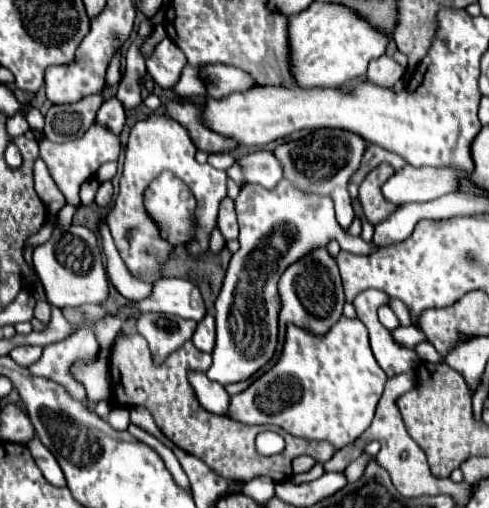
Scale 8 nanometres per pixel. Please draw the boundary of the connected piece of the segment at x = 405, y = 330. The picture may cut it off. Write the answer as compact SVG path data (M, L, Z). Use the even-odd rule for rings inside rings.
M397 327L393 331L393 337L399 339L401 343L405 343L405 345L411 345L411 347L417 347L419 343L427 341L425 333L421 333L419 327Z

